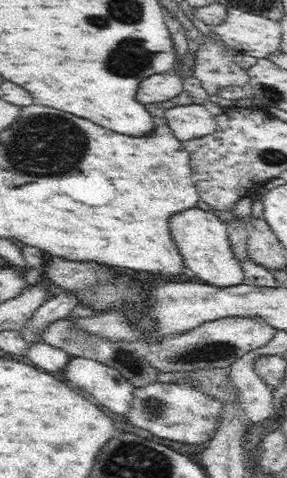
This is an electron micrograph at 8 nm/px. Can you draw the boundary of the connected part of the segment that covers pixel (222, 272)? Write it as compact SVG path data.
M189 208L173 214L169 220L173 241L184 258L184 265L191 272L211 286L237 286L245 282L245 275L239 257L231 249L227 223L211 211L201 208Z

